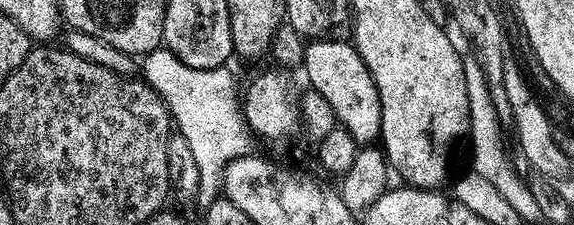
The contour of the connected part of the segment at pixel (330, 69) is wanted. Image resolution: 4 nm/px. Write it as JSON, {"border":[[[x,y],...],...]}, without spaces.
{"border":[[[315,38],[303,49],[302,70],[307,71],[310,87],[333,106],[336,121],[352,136],[357,145],[367,146],[380,139],[381,102],[377,86],[355,48],[343,38]]]}

